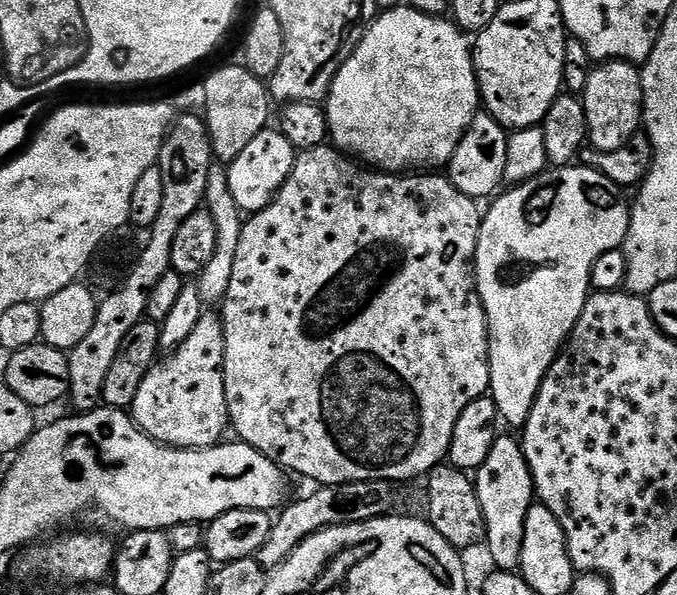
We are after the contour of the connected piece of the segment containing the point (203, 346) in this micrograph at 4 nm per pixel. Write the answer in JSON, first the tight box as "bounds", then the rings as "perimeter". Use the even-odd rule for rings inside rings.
{"bounds":[132,311,230,448],"perimeter":[[[205,311],[190,338],[171,349],[165,360],[153,364],[134,394],[132,419],[151,440],[169,448],[212,448],[225,439],[224,431],[230,428],[224,385],[224,322],[212,312]]]}

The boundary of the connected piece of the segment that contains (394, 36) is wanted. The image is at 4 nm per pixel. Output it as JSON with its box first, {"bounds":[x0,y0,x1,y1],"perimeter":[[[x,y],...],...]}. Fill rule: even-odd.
{"bounds":[326,6,482,174],"perimeter":[[[407,6],[381,11],[368,25],[362,42],[358,42],[354,54],[350,54],[350,58],[346,58],[346,62],[338,70],[338,74],[328,91],[326,111],[328,113],[328,135],[331,143],[349,157],[389,174],[408,174],[413,170],[443,169],[450,162],[454,150],[458,150],[458,142],[464,137],[464,131],[470,126],[470,122],[475,118],[482,104],[480,84],[476,81],[476,67],[472,61],[473,51],[474,48],[469,37],[461,32],[460,27],[451,19],[444,16],[422,14]]]}

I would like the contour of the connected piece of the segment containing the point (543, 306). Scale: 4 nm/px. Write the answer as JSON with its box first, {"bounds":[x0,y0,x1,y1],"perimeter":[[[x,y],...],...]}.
{"bounds":[474,166,632,430],"perimeter":[[[583,166],[545,170],[533,180],[504,191],[483,213],[474,271],[476,289],[488,319],[490,395],[496,403],[499,419],[516,428],[512,430],[520,430],[530,418],[542,378],[546,378],[550,366],[568,343],[568,337],[586,306],[592,288],[590,274],[594,262],[623,245],[632,213],[629,201],[624,201],[625,193],[618,185],[594,169]]]}

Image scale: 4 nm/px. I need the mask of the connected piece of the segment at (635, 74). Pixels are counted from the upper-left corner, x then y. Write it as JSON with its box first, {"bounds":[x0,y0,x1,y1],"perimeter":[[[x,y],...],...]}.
{"bounds":[582,60,644,152],"perimeter":[[[606,60],[589,71],[582,93],[586,122],[587,143],[600,152],[618,150],[641,131],[644,118],[644,91],[640,81],[641,69],[626,60]]]}

